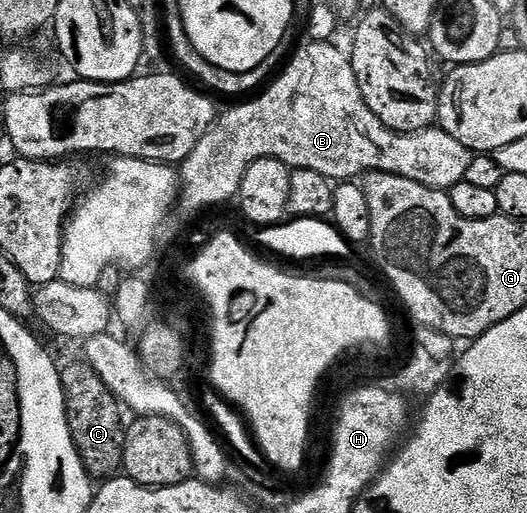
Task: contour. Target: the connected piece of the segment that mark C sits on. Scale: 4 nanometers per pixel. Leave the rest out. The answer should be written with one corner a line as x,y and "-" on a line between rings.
84,361
69,363
59,371
61,397
71,429
75,449
85,466
85,474
94,481
114,478
123,467
126,420
121,420
122,404
118,403
111,389
103,385
103,377

